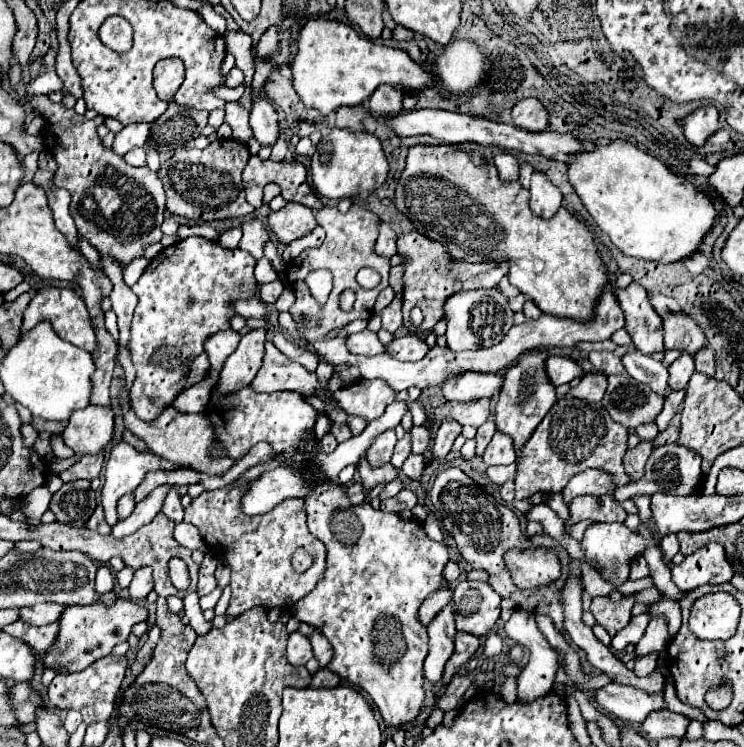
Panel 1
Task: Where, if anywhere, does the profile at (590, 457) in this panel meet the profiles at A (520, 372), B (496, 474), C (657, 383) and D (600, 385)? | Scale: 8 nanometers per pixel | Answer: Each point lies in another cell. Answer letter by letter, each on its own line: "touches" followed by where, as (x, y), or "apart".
A: touches (536, 427)
B: touches (516, 471)
C: apart
D: touches (583, 399)

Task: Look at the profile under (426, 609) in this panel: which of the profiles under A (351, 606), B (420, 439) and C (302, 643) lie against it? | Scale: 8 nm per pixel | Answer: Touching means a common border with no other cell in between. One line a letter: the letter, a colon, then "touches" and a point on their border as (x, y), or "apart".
A: touches (422, 603)
B: apart
C: apart

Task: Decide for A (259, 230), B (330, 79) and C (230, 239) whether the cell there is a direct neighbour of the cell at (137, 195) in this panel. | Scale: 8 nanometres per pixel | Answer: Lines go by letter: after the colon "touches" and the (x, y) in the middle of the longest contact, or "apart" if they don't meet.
A: apart
B: apart
C: apart

